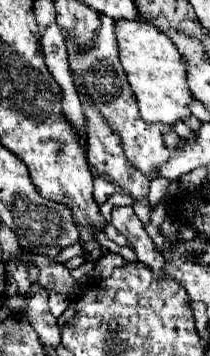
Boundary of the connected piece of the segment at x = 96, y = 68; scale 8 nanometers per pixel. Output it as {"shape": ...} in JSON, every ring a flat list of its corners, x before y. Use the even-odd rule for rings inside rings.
{"shape":[[101,16,101,28,95,34,95,48,91,48,91,52,79,52,79,48,69,38,65,38,67,48,69,48,69,58,71,58,69,64,71,64,73,74,77,74,79,82,89,92,89,98,93,100,93,104,99,108,99,112,107,120,107,124,121,134,123,150,125,150,125,156,129,158,129,162,135,168,139,168,147,178,157,178,157,166,167,162,167,158,181,144,181,140,177,134,171,132,169,126,163,126,163,124,149,126,141,120,137,100,131,94,131,86,121,68,121,62,119,62,113,24,115,22,111,18]]}

